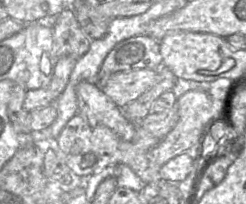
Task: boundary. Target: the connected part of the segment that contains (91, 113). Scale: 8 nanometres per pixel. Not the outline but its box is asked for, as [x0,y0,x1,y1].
[76,81,135,141]

